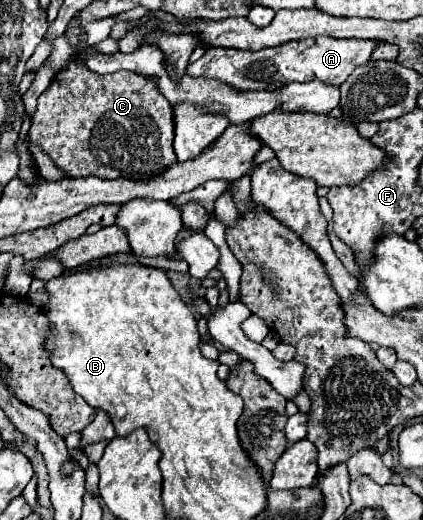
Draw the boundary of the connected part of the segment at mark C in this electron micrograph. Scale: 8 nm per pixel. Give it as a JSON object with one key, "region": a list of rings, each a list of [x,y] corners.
{"region":[[[71,63],[67,69],[59,71],[55,75],[53,83],[39,95],[37,111],[33,115],[31,129],[29,129],[29,137],[31,137],[33,143],[41,145],[49,153],[49,157],[57,163],[57,167],[69,173],[69,177],[95,175],[95,177],[101,177],[101,179],[119,179],[119,177],[125,177],[125,179],[149,179],[149,177],[159,175],[165,167],[169,167],[171,163],[177,161],[175,151],[173,151],[173,109],[171,109],[171,103],[159,93],[159,89],[155,87],[155,83],[151,79],[147,79],[143,75],[135,75],[131,71],[117,71],[117,73],[109,73],[109,75],[99,75],[99,73],[93,73],[87,67],[79,65],[79,63]]]}

